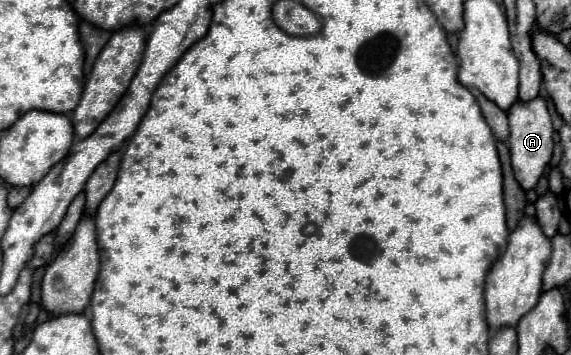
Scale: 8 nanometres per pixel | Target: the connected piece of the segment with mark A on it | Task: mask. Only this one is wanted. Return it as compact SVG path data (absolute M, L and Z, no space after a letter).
M541 96L527 100L527 102L517 100L507 110L507 118L509 118L509 128L511 128L507 144L511 150L511 162L513 162L515 178L519 180L523 190L531 190L531 188L535 188L537 180L541 178L541 174L543 174L547 162L551 160L551 154L553 154L554 129L549 110L547 110L547 102Z

